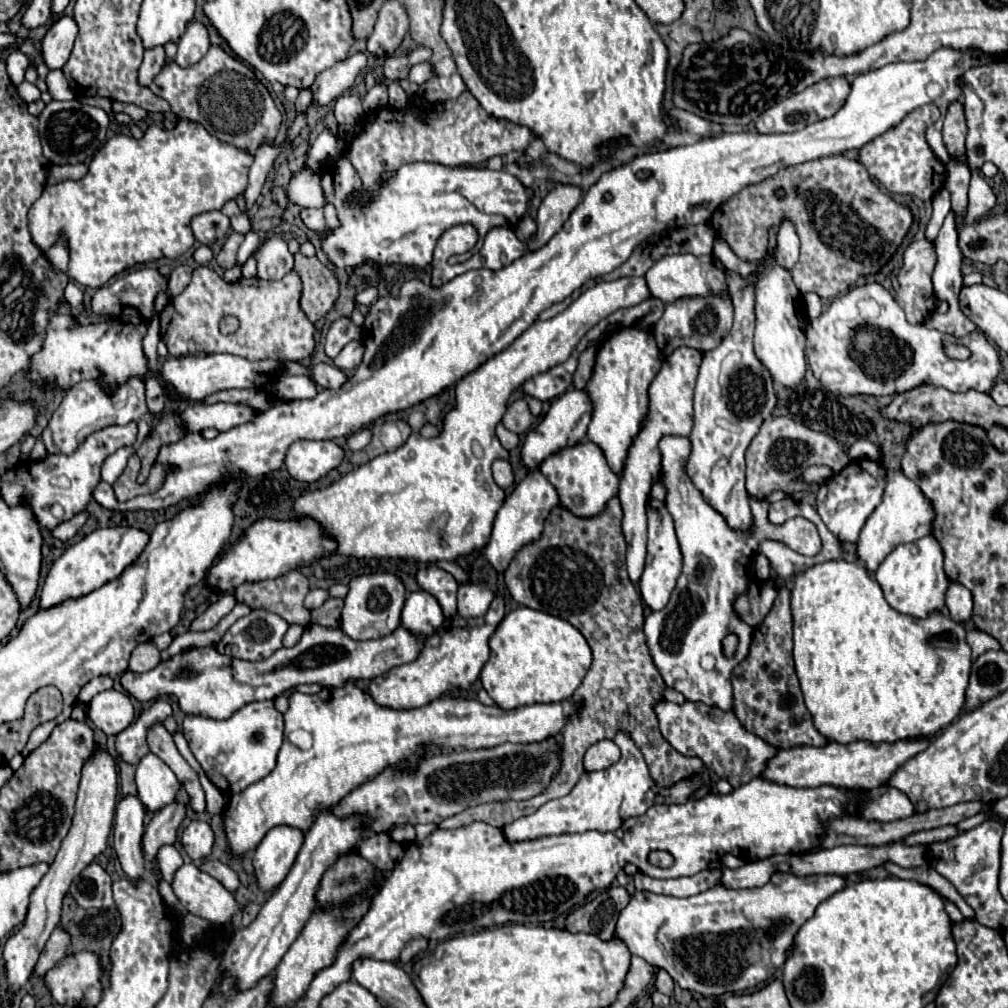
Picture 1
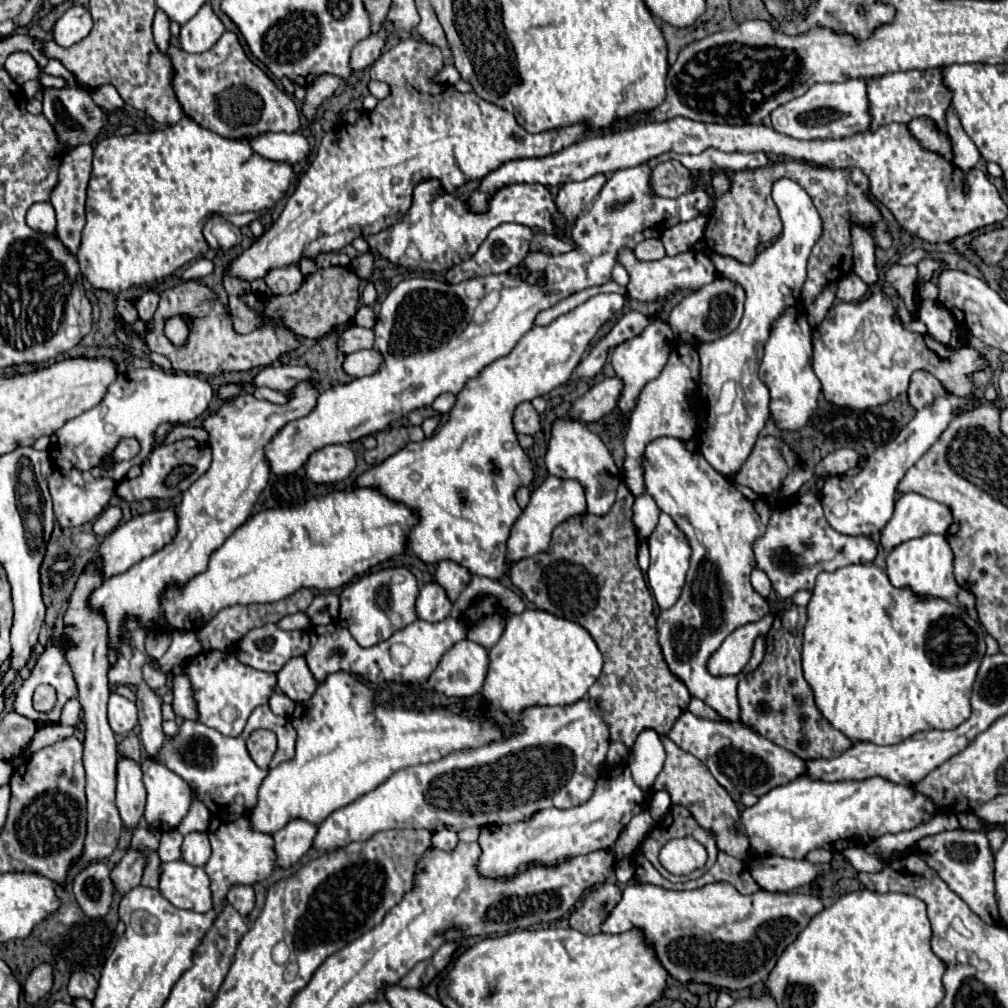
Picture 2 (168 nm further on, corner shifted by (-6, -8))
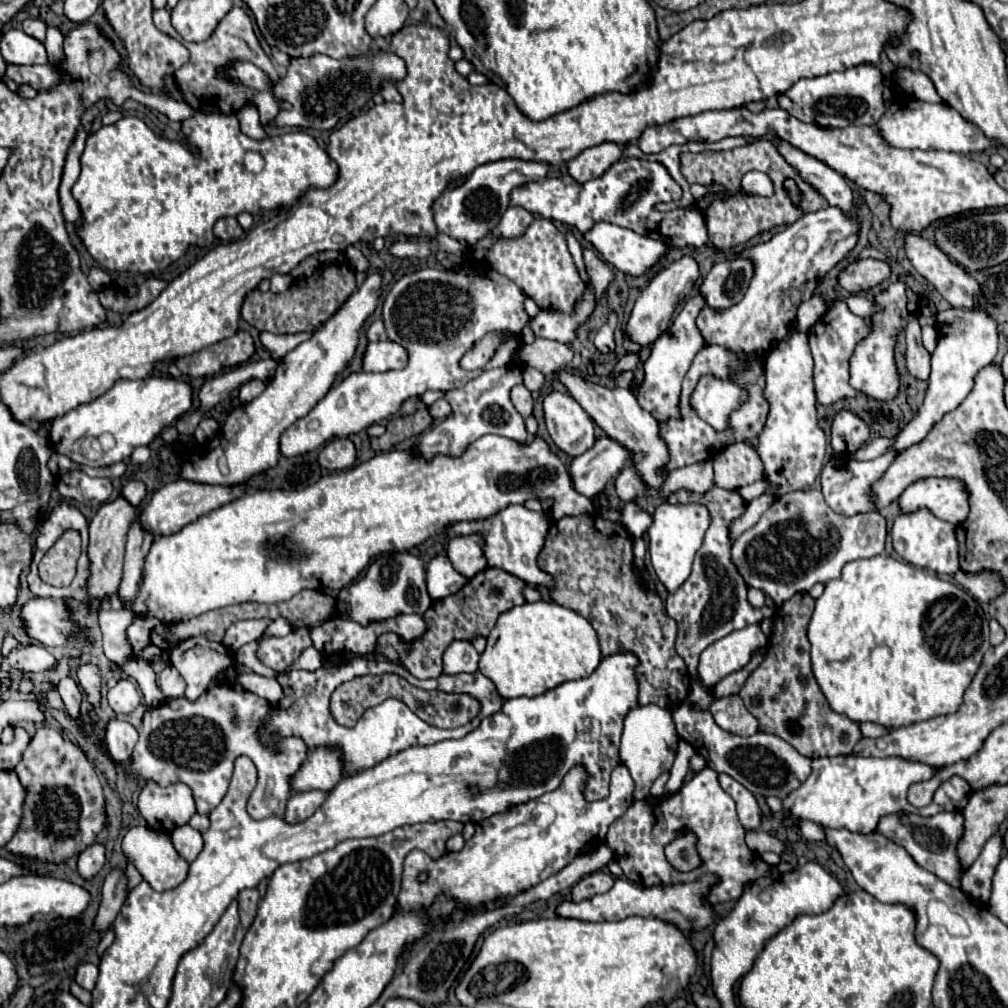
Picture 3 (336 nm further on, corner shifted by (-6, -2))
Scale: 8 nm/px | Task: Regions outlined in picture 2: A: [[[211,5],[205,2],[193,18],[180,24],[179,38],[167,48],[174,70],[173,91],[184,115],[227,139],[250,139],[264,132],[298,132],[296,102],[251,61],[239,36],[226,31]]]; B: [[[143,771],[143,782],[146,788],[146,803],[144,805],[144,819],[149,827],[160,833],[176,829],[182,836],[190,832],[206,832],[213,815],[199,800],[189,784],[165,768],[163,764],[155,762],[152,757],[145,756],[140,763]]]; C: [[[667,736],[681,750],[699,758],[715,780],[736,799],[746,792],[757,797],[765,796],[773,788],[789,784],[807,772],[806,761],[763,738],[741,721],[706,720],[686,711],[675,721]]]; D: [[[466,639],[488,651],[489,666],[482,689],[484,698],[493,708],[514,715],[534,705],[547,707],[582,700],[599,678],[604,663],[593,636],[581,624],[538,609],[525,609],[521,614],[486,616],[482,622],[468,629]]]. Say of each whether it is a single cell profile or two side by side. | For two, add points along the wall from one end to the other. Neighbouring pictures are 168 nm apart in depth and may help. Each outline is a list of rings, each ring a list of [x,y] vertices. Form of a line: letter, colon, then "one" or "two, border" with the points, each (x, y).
A: two, border (225, 30), (205, 51), (198, 53), (184, 51), (177, 44), (177, 41)
B: two, border (192, 793), (191, 805), (176, 828)
C: one
D: two, border (505, 616), (500, 637), (488, 651)

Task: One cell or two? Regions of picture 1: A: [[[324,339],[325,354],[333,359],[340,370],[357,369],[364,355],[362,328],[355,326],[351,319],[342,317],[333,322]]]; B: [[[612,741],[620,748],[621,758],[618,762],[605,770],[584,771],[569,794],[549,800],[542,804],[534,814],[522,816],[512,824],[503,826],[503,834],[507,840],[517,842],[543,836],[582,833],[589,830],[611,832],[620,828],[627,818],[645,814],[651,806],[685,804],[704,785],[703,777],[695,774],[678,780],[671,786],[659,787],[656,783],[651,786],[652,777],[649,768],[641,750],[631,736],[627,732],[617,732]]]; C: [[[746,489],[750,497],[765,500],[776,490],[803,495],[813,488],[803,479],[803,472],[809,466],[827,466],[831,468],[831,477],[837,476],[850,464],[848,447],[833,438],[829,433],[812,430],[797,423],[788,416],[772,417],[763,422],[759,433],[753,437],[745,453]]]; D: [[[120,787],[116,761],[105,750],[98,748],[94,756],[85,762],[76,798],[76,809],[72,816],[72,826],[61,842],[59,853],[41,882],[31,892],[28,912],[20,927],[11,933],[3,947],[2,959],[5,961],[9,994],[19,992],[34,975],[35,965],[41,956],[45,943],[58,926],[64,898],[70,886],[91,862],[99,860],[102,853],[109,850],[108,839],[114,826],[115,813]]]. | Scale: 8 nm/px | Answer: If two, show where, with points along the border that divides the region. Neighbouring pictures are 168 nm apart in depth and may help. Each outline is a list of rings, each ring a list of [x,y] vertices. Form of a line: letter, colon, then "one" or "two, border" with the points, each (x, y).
A: two, border (361, 339), (351, 339), (334, 359)
B: one
C: one
D: one

